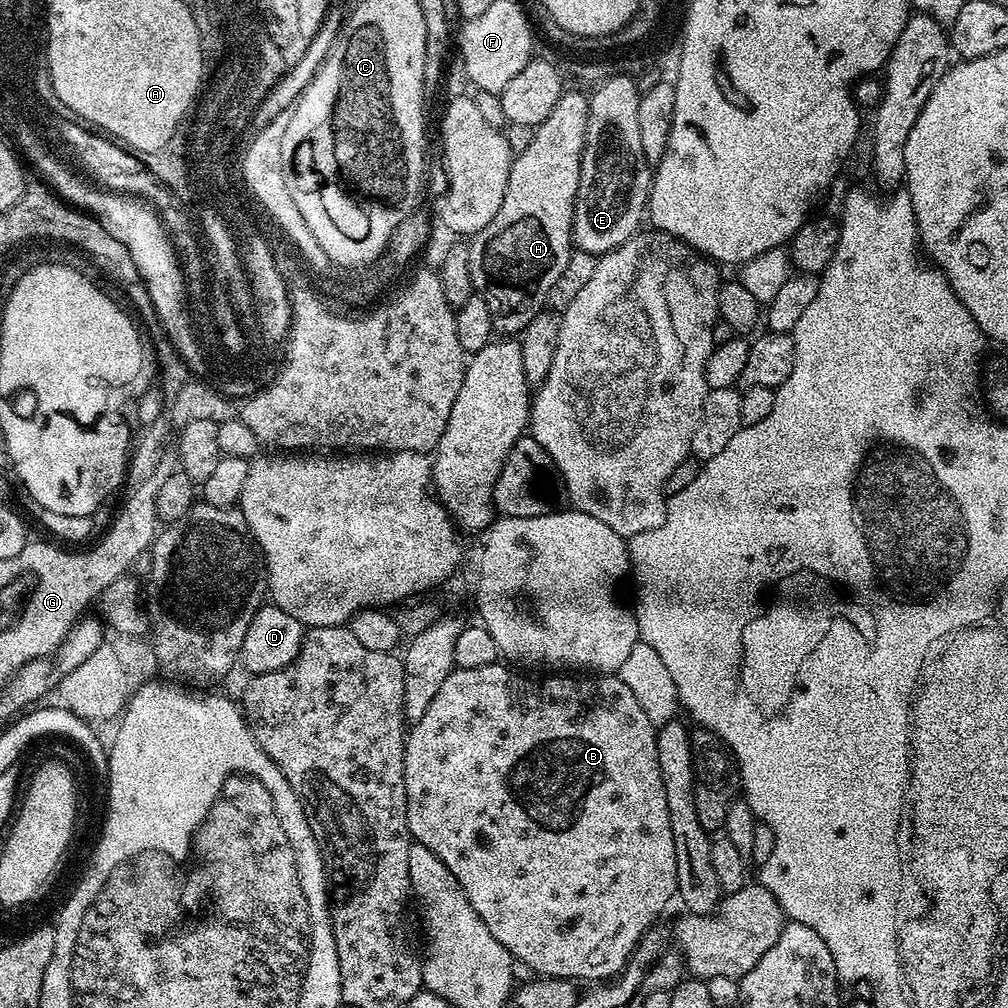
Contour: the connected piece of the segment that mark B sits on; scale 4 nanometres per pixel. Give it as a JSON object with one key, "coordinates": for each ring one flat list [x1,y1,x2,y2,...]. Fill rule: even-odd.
{"coordinates":[[497,662,490,666,456,668,453,670,446,680,442,682,442,686,438,689,438,694,435,694,434,700,430,702,430,706,427,707,422,718,418,718,411,725,404,742,404,777,406,778,406,802,408,803,408,834,415,843,434,850,434,854,438,854,438,858,442,858,442,862,448,867,450,874,454,874,454,878,462,886,462,890,466,894,470,906,474,906,478,918,482,918,482,922,486,922,486,930,490,930,490,934,494,934,494,938,498,938,498,942,502,942,502,946,512,955,512,959,523,960,525,969,531,970,541,977,556,977,573,982,581,982,580,980,604,982,609,978,615,977,624,968,631,958,632,952,635,950,639,940,644,936,644,932,657,923,658,918,656,918,656,915,671,900,674,900,674,897,677,895,674,837,670,830,670,815,666,806,666,791,662,784,662,773,658,766,658,746,656,745,658,728,657,725,650,722,650,718,646,718,646,710,642,710,642,705,638,703,638,698,634,698,630,686,626,686,626,682,622,682,619,675,548,674,552,676,544,676,541,680,531,680,528,676,519,676,518,673,511,672,507,668,509,665,507,663,504,663,504,665,503,663]]}

